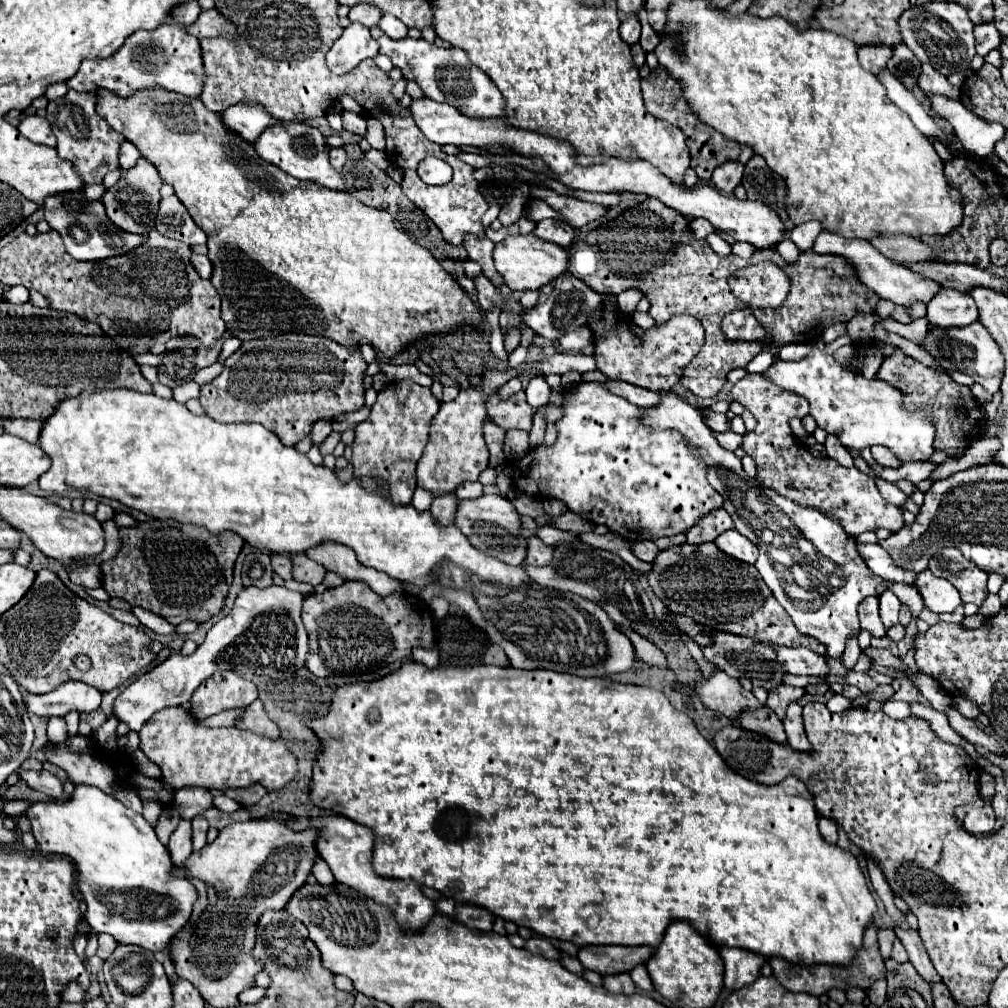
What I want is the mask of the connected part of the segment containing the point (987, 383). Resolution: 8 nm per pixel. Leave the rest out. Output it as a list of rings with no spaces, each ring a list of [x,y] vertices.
[[[974,321],[966,327],[932,327],[924,337],[924,345],[920,345],[930,357],[934,357],[942,369],[946,371],[960,371],[972,375],[990,395],[994,395],[1004,377],[1004,357],[1000,353],[998,343],[992,339],[990,331],[980,323]]]

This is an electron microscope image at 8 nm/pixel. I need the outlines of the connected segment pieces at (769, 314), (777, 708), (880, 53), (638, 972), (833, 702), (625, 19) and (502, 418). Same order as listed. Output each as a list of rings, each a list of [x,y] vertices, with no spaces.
[[[806,251],[800,253],[800,259],[796,265],[788,265],[786,261],[782,261],[784,265],[780,267],[788,279],[792,279],[792,289],[788,291],[788,297],[784,299],[784,303],[776,309],[760,309],[760,313],[756,313],[756,319],[762,323],[762,327],[766,327],[766,331],[770,331],[770,347],[778,349],[782,345],[788,343],[806,343],[806,345],[814,345],[826,327],[834,325],[834,323],[846,323],[850,321],[856,313],[874,313],[876,305],[878,305],[878,297],[874,291],[870,291],[856,275],[854,267],[848,263],[848,259],[838,257],[838,255],[818,255],[814,251]]]
[[[782,685],[782,687],[776,687],[774,691],[768,693],[766,705],[768,705],[768,707],[778,715],[778,719],[782,721],[782,719],[786,717],[786,707],[788,707],[790,703],[798,701],[802,695],[804,695],[804,689]]]
[[[862,45],[858,49],[860,65],[870,73],[878,73],[886,69],[890,57],[892,57],[892,49],[888,45]]]
[[[644,965],[634,967],[634,969],[630,971],[630,977],[632,977],[632,981],[636,983],[636,987],[640,987],[640,989],[644,989],[644,991],[652,991],[652,979],[650,979],[650,975],[648,975],[648,971],[646,971]]]
[[[841,694],[834,695],[827,703],[826,706],[831,713],[840,713],[850,708],[851,700],[847,699]]]
[[[618,11],[618,19],[620,19],[620,35],[622,35],[622,39],[628,45],[638,43],[638,39],[640,39],[640,21],[638,21],[638,17]]]
[[[518,391],[512,399],[502,401],[502,399],[488,399],[488,417],[500,425],[504,431],[508,429],[522,429],[530,431],[532,429],[532,417],[534,409],[528,405],[524,391]]]

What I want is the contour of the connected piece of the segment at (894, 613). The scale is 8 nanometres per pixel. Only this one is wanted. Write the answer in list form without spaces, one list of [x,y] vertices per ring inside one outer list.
[[[884,591],[880,597],[880,617],[886,629],[898,623],[898,613],[900,613],[900,599],[892,591]]]

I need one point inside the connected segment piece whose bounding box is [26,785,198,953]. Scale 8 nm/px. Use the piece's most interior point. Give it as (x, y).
(124, 874)

